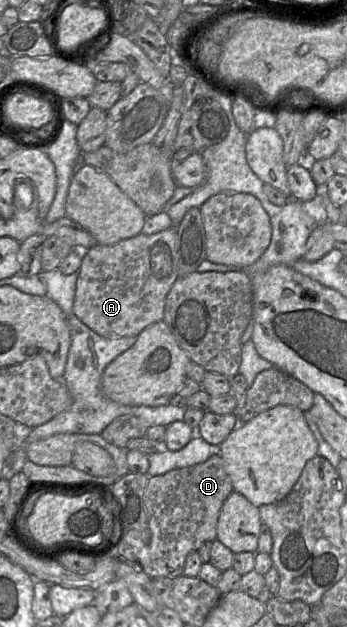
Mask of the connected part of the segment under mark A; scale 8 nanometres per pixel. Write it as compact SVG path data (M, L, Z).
M177 227L152 235L140 233L112 245L97 244L84 251L78 273L74 314L101 336L137 337L146 327L163 321L167 295L179 278Z

